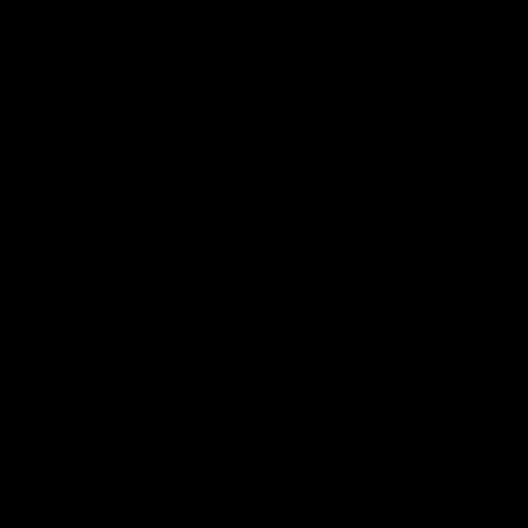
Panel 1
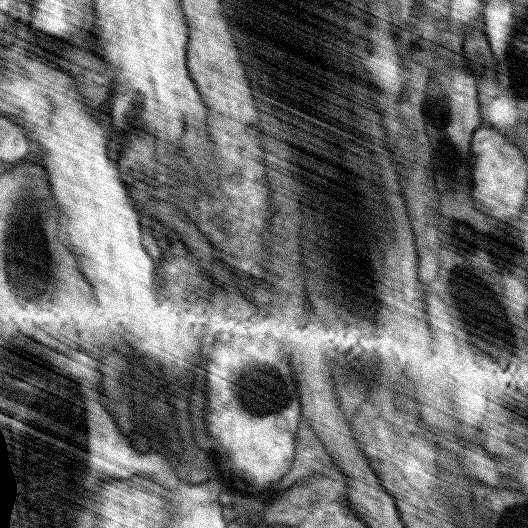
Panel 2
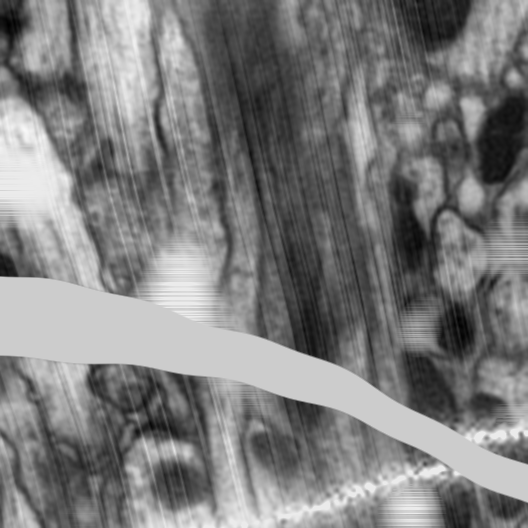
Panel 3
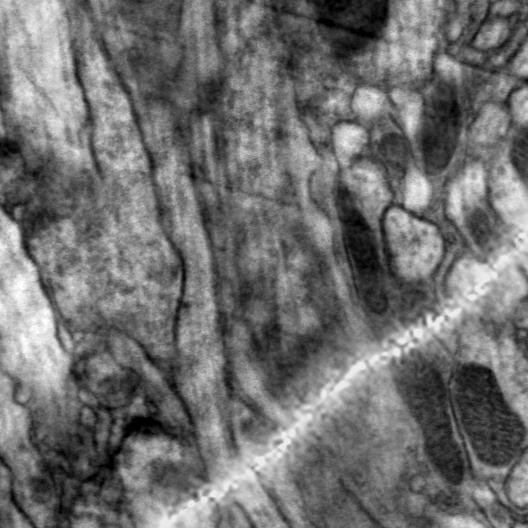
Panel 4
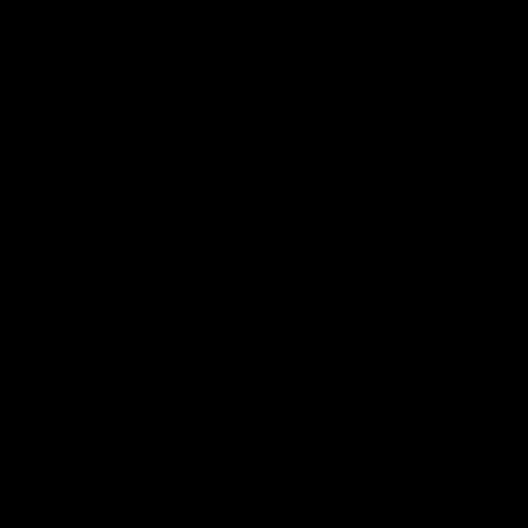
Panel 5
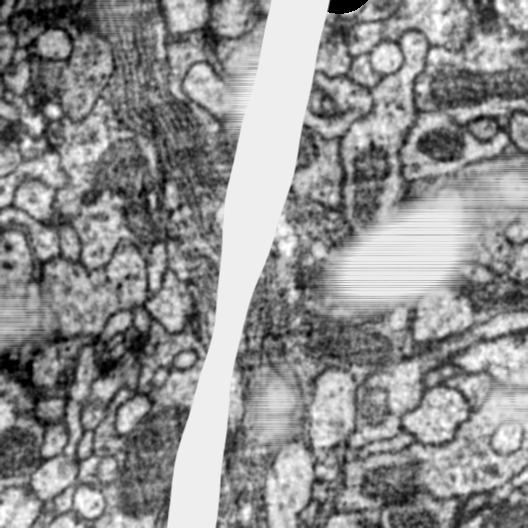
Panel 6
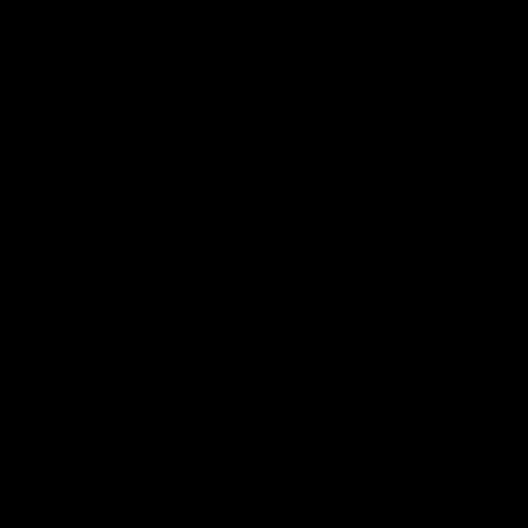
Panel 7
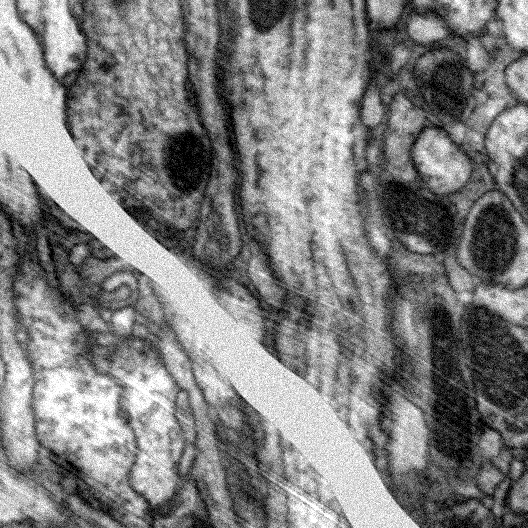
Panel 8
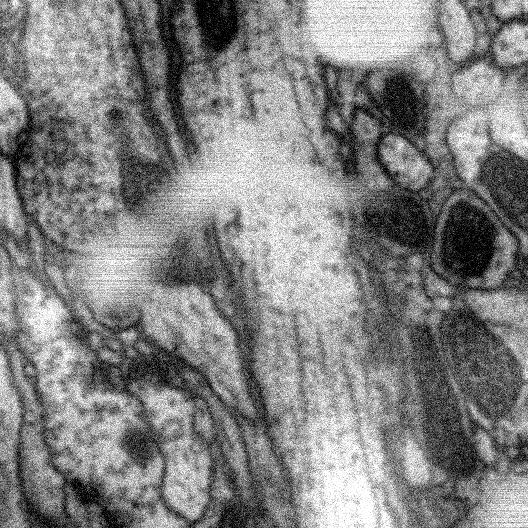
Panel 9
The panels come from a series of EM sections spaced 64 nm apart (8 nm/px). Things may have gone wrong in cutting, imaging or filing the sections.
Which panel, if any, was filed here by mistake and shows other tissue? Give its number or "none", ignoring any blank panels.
6

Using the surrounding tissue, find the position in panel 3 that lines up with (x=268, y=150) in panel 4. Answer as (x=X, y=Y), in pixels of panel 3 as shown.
(x=332, y=131)

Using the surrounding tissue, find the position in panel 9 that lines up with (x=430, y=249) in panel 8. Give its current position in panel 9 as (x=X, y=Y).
(x=406, y=253)

